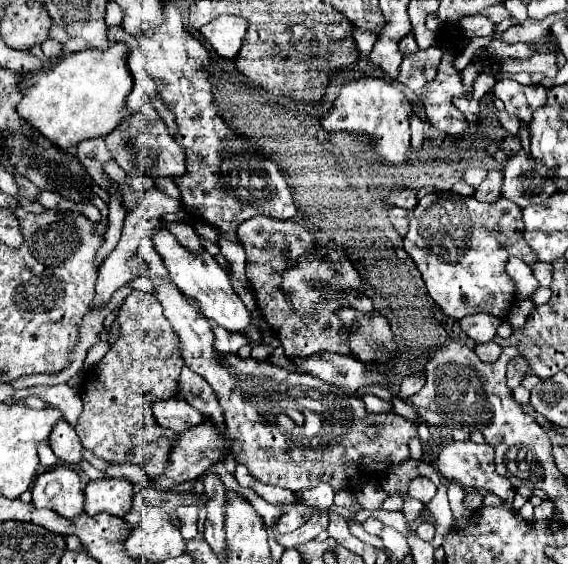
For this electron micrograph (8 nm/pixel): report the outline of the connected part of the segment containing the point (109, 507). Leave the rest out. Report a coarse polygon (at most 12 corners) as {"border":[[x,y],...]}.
{"border":[[129,479],[89,481],[89,515],[123,517],[133,499]]}

